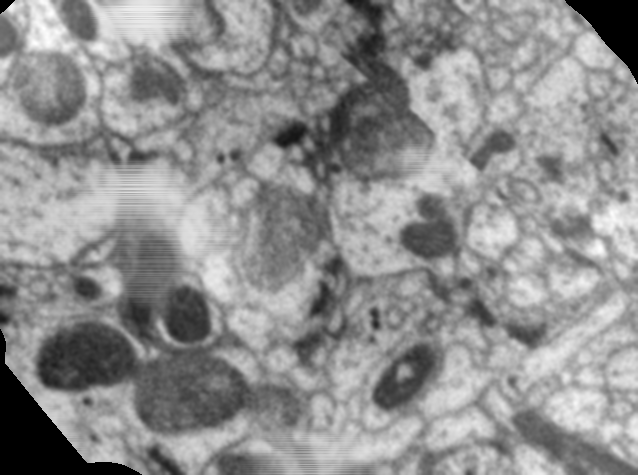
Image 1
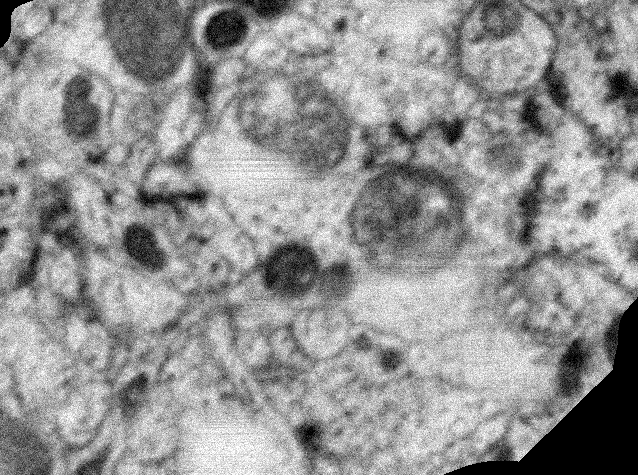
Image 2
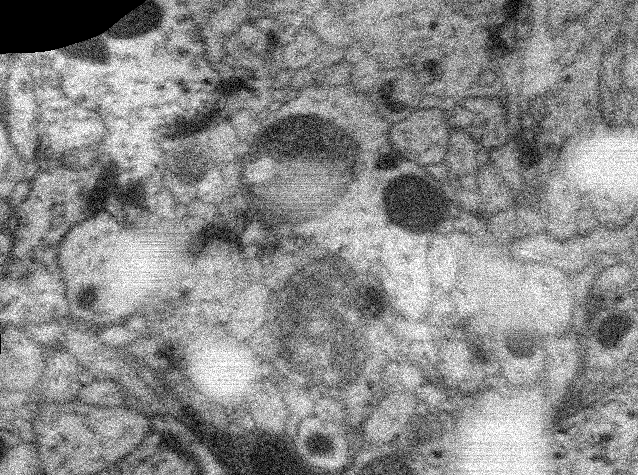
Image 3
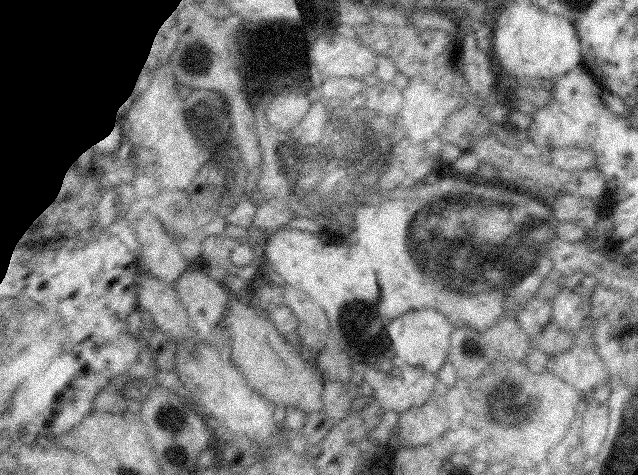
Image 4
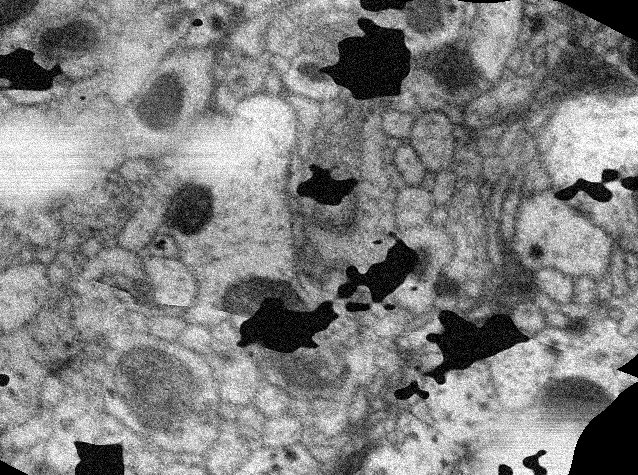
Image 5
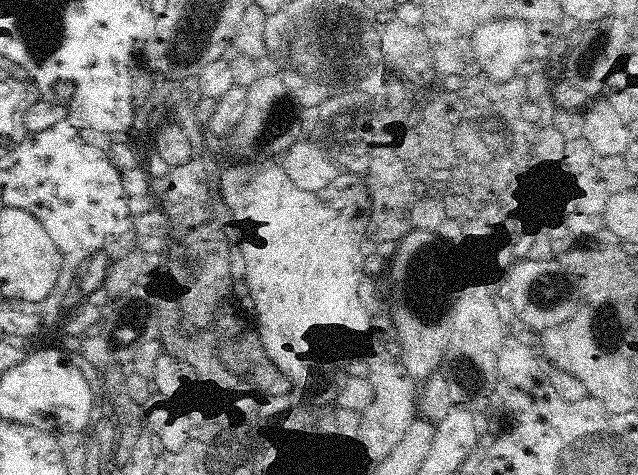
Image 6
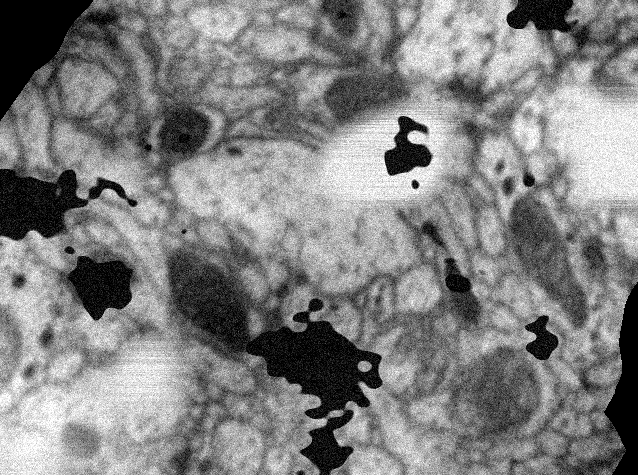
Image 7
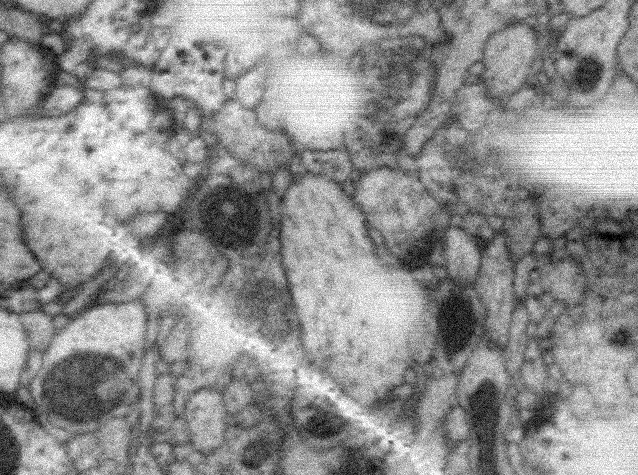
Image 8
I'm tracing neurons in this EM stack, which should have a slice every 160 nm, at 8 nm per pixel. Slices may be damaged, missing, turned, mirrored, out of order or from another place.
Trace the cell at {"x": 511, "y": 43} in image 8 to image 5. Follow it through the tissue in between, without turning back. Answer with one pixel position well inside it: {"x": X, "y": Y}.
{"x": 11, "y": 294}

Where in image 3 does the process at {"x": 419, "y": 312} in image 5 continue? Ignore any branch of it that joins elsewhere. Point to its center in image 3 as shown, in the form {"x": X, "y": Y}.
{"x": 251, "y": 318}

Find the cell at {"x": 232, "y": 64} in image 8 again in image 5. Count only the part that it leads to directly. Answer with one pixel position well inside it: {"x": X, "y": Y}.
{"x": 282, "y": 431}

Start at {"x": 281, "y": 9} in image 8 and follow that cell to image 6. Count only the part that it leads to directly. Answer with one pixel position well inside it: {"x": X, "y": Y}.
{"x": 249, "y": 35}

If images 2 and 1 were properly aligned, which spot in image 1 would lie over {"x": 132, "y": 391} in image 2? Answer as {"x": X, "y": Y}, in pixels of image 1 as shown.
{"x": 528, "y": 423}

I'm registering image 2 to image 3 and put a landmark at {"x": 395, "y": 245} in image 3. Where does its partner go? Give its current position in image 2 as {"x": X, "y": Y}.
{"x": 268, "y": 216}

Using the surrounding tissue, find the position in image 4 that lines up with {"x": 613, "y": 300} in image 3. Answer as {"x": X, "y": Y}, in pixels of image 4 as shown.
{"x": 200, "y": 465}

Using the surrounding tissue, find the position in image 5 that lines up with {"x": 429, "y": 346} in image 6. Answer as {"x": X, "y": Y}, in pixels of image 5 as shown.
{"x": 201, "y": 43}

